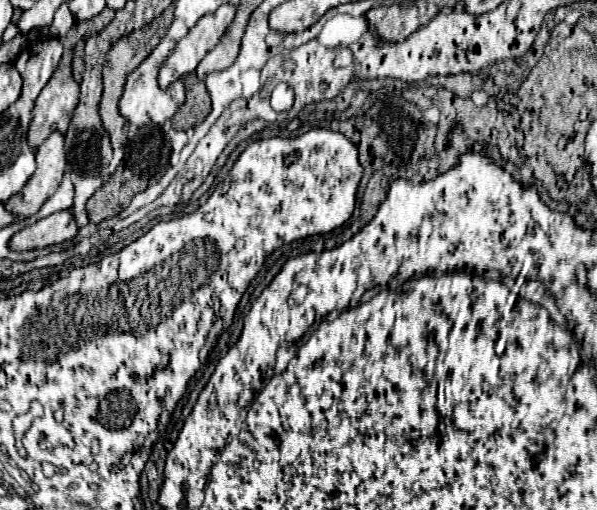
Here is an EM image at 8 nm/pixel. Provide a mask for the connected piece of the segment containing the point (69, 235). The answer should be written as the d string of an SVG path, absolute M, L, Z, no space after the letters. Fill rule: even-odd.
M59 211L45 219L39 219L35 225L21 229L13 235L11 247L17 251L25 249L43 249L53 243L61 243L67 239L73 239L77 235L79 227L73 217L73 211Z

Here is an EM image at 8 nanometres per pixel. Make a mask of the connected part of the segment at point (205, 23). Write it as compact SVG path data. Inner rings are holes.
M231 3L221 5L213 15L205 15L189 31L189 35L177 43L175 51L169 55L169 59L161 67L161 73L159 73L161 89L167 89L173 81L197 69L201 59L221 41L235 13L237 13L237 5L231 5Z

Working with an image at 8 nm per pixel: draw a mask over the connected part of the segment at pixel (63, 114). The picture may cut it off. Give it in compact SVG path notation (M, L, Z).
M91 19L89 23L85 21L79 21L71 33L63 39L63 45L65 45L65 53L61 57L61 65L57 67L57 73L53 73L53 77L49 79L49 83L45 85L45 89L39 93L37 101L35 101L35 109L33 109L33 121L29 125L29 147L31 149L37 149L53 131L61 131L65 133L67 127L69 127L69 121L75 113L75 107L79 103L79 83L73 79L73 73L71 73L71 59L73 59L73 49L77 45L77 41L81 39L81 35L89 33L89 27L91 27Z

